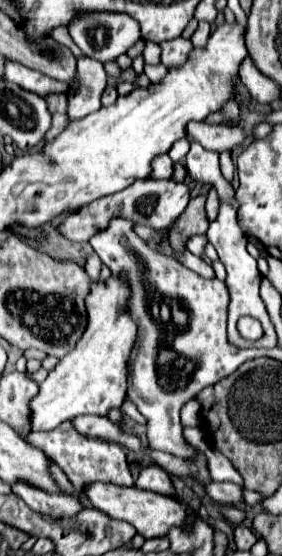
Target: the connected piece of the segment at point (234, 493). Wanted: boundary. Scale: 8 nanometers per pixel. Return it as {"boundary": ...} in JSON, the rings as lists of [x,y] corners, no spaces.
{"boundary":[[[207,483],[205,485],[205,493],[211,501],[221,503],[221,505],[237,505],[243,501],[241,497],[241,487],[235,483]]]}

